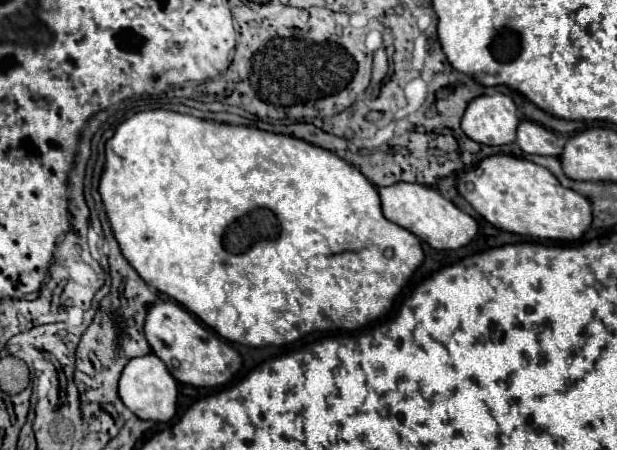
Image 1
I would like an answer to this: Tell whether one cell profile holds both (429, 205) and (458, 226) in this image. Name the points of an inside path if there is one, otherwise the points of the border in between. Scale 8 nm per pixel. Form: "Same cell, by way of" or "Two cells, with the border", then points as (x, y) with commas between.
Same cell, by way of (441, 219)

